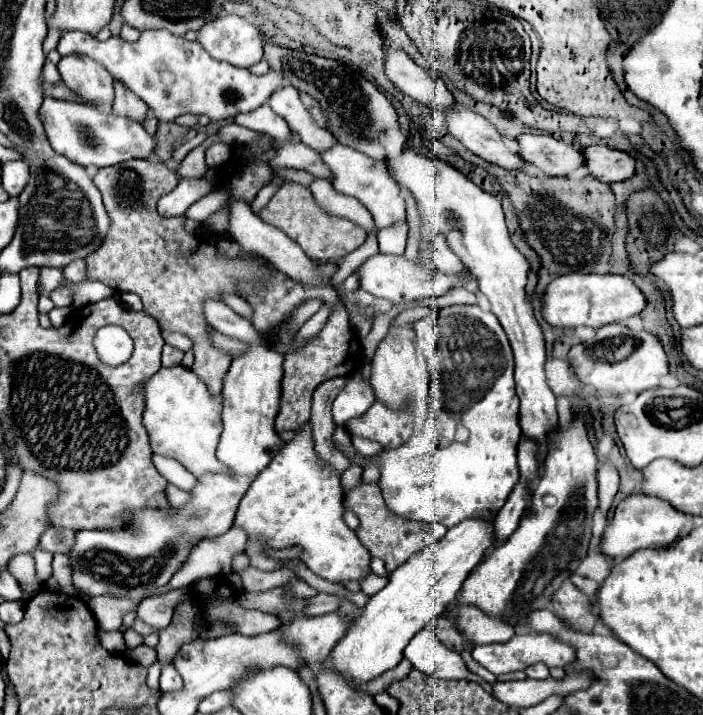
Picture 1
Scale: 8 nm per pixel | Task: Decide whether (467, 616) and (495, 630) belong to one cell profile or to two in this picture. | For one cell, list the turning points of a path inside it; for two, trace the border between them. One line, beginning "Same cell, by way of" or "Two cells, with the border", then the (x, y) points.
Same cell, by way of (480, 617)

